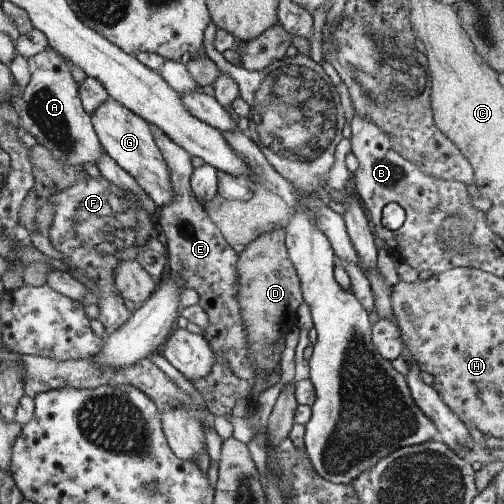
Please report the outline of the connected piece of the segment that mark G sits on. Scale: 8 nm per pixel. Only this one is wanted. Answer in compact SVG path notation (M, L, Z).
M113 98L94 110L91 118L104 152L111 156L121 168L132 174L159 206L165 207L169 204L175 196L171 171L149 122Z

